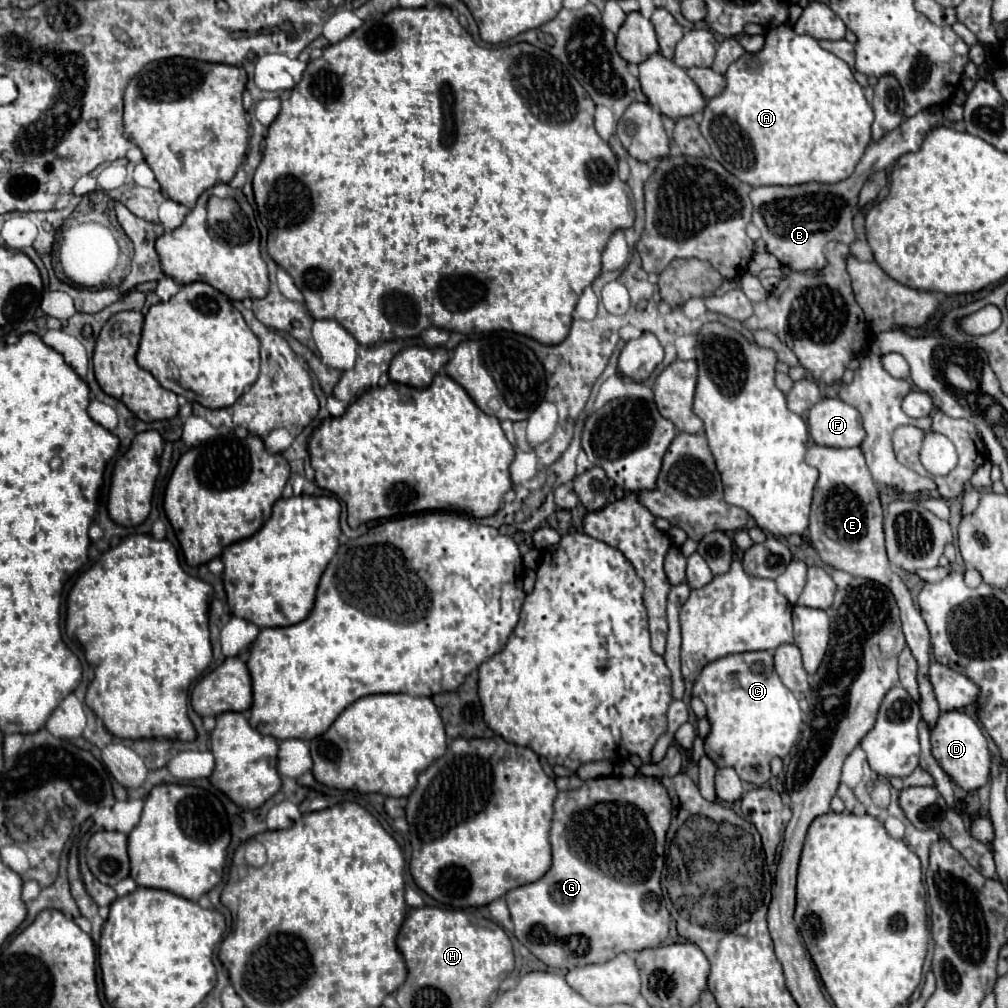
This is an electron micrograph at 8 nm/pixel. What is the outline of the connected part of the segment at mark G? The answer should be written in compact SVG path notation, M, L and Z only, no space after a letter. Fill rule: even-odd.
M638 775L634 779L628 777L602 777L602 779L590 779L586 781L580 789L572 791L560 791L556 801L554 801L554 821L552 821L552 831L550 831L550 843L552 843L552 867L550 871L528 885L516 887L506 893L506 903L514 921L514 935L516 939L528 947L542 963L550 967L580 967L580 965L590 965L590 963L606 963L612 957L616 957L622 951L642 951L648 947L658 947L666 937L668 937L668 927L670 927L670 913L666 905L662 903L662 891L660 891L660 873L664 867L664 843L666 843L666 829L670 825L672 817L672 801L662 787L660 781L652 777Z

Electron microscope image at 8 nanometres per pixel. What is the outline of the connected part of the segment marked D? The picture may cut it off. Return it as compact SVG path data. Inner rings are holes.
M962 711L942 713L942 717L938 719L938 725L934 727L934 733L930 733L930 743L932 743L932 755L936 757L936 761L964 791L980 789L990 781L988 743L978 723L970 715Z

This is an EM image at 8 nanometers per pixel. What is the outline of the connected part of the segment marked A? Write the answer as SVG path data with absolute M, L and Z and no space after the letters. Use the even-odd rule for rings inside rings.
M784 23L784 25L780 25L776 29L770 29L766 33L766 45L764 45L762 51L758 51L758 53L744 53L738 61L734 61L728 67L724 91L720 95L716 95L714 99L710 99L706 103L706 107L704 107L704 117L702 117L702 123L700 123L700 133L708 141L714 159L722 161L722 165L726 165L726 169L730 169L730 173L734 173L734 177L738 177L740 181L744 181L744 183L748 183L752 187L762 187L762 185L802 185L802 183L810 183L810 181L838 183L838 181L850 177L850 173L854 171L856 163L864 155L866 145L872 141L870 139L870 125L872 125L872 121L874 121L872 107L866 101L864 89L854 79L852 69L848 67L848 63L842 61L840 57L836 57L834 53L822 49L814 37L798 35L798 33L794 33L794 29L788 23Z

